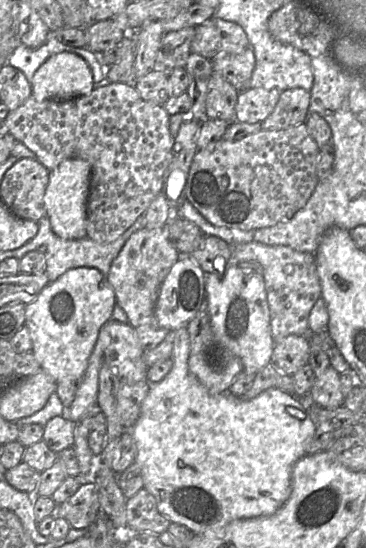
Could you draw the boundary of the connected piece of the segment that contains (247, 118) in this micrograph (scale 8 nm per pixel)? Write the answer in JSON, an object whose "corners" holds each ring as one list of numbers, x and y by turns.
{"corners":[[249,88,239,92,235,121,261,123,274,111,281,92,278,89]]}

